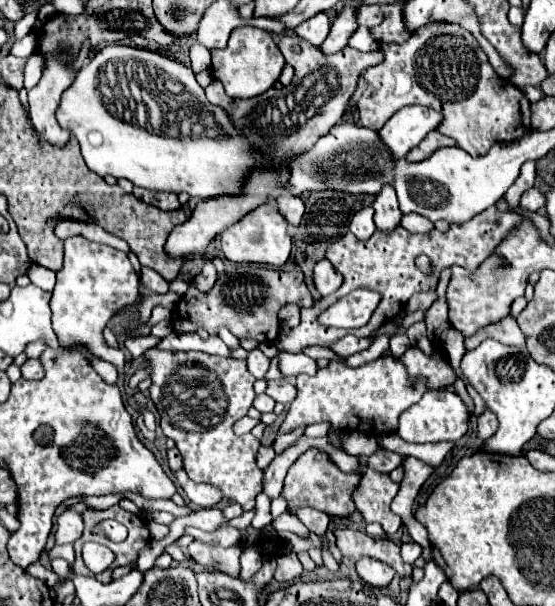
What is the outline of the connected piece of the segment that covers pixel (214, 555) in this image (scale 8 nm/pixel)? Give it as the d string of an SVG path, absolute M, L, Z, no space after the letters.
M193 541L193 543L189 545L189 555L191 555L191 559L195 559L199 565L215 567L215 569L223 571L225 575L239 577L239 573L241 573L241 565L239 565L241 549L243 549L243 543L225 549L225 547L217 547L217 545L211 547L211 545L205 545L205 543L201 543L201 541Z

